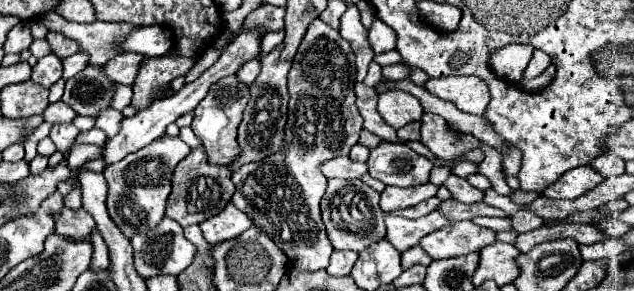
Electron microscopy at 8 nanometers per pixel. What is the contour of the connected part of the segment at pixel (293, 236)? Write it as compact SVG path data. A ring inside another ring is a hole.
M319 17L313 19L293 59L293 67L289 71L287 89L291 99L289 99L289 119L285 127L283 151L277 155L269 155L265 161L243 165L239 171L233 173L235 195L231 201L235 203L235 207L247 213L253 225L263 229L263 233L267 233L275 241L275 245L283 249L291 267L299 271L327 269L329 257L333 253L319 211L319 201L327 187L327 179L319 171L319 165L337 155L349 155L349 149L359 141L363 119L355 107L355 91L353 91L355 79L357 79L357 69L355 69L355 53L351 49L351 43L345 41L339 35L339 31L327 27L327 23L323 23Z

